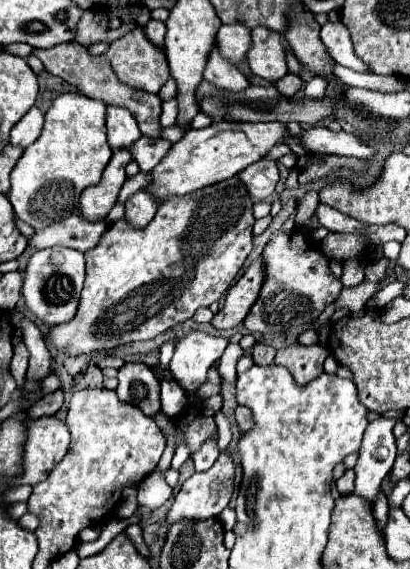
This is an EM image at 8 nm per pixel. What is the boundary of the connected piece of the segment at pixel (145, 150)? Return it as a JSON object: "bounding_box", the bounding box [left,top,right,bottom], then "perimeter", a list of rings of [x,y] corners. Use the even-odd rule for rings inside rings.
{"bounding_box":[131,136,171,170],"perimeter":[[[141,136],[139,142],[133,142],[131,154],[141,170],[153,170],[165,158],[169,148],[171,148],[171,142],[167,142],[163,138]]]}

